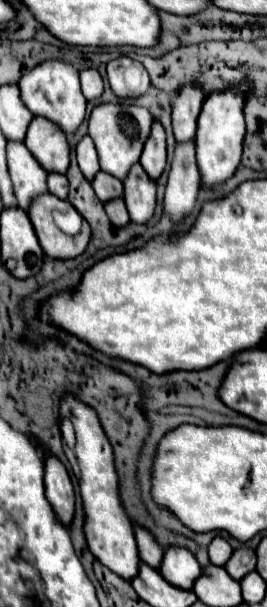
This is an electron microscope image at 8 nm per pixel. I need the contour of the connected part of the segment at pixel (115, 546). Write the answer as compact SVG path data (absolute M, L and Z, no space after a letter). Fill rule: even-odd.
M66 396L62 400L60 414L62 418L68 418L72 422L76 432L76 444L74 446L64 444L64 454L72 466L72 472L80 482L80 494L86 510L84 534L86 534L88 548L96 556L96 560L102 562L108 570L112 570L124 580L132 580L138 574L140 558L138 558L132 526L124 514L124 508L118 496L118 478L114 470L112 446L108 444L108 438L104 436L104 430L96 420L96 412L92 412L92 408L88 408L86 404L80 404L76 398Z

